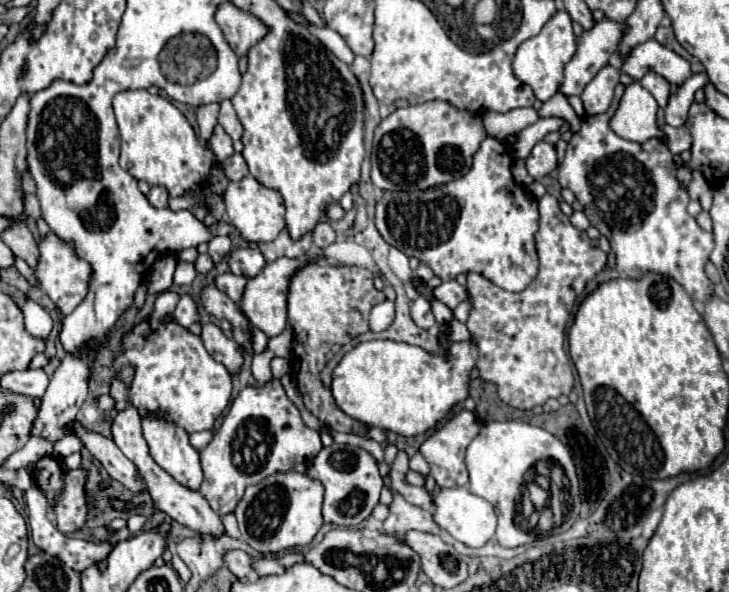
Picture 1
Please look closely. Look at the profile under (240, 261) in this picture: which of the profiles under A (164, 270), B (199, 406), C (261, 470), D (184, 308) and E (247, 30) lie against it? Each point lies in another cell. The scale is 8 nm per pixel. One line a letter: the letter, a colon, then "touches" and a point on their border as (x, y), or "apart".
A: apart
B: apart
C: apart
D: apart
E: apart

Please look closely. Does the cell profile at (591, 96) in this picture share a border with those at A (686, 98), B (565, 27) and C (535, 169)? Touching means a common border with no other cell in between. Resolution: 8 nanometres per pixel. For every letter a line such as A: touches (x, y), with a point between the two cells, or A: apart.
A: apart
B: apart
C: apart

